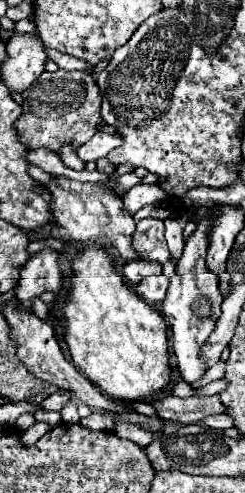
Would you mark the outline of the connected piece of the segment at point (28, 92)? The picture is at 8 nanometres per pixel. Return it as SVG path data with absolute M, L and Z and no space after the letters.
M57 69L55 73L43 71L41 77L23 91L23 113L17 121L17 131L29 149L47 147L49 151L59 153L61 147L69 143L77 151L99 131L101 125L105 125L99 111L101 95L91 73L63 69Z

